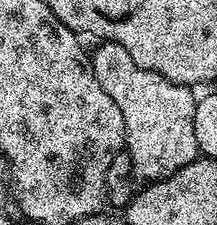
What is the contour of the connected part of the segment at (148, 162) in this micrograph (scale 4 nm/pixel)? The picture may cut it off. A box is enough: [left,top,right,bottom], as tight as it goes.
[91,41,198,183]

